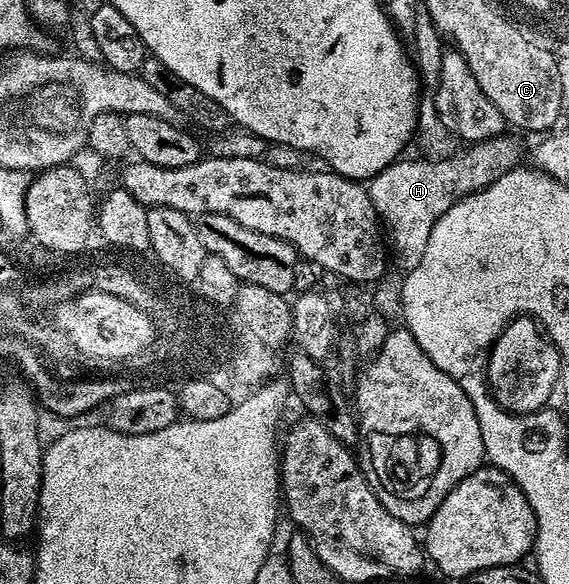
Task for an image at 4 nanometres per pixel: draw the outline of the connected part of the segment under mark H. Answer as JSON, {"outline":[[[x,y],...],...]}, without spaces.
{"outline":[[[505,132],[490,140],[471,143],[464,148],[464,152],[458,154],[454,152],[436,159],[424,158],[428,160],[402,158],[369,181],[369,198],[385,228],[391,255],[394,254],[401,271],[412,270],[420,263],[426,252],[430,232],[441,215],[465,195],[481,189],[483,181],[476,180],[476,177],[498,176],[521,165],[520,160],[524,154],[521,138],[523,137],[519,133]]]}

